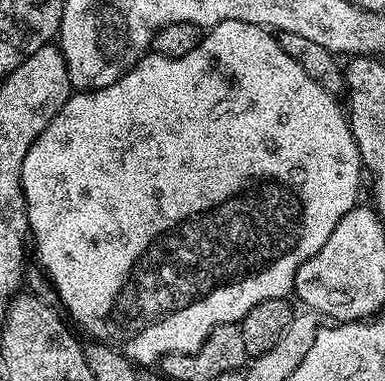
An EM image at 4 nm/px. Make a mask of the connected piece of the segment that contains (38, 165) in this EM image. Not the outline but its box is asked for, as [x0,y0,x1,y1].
[20,20,362,364]

